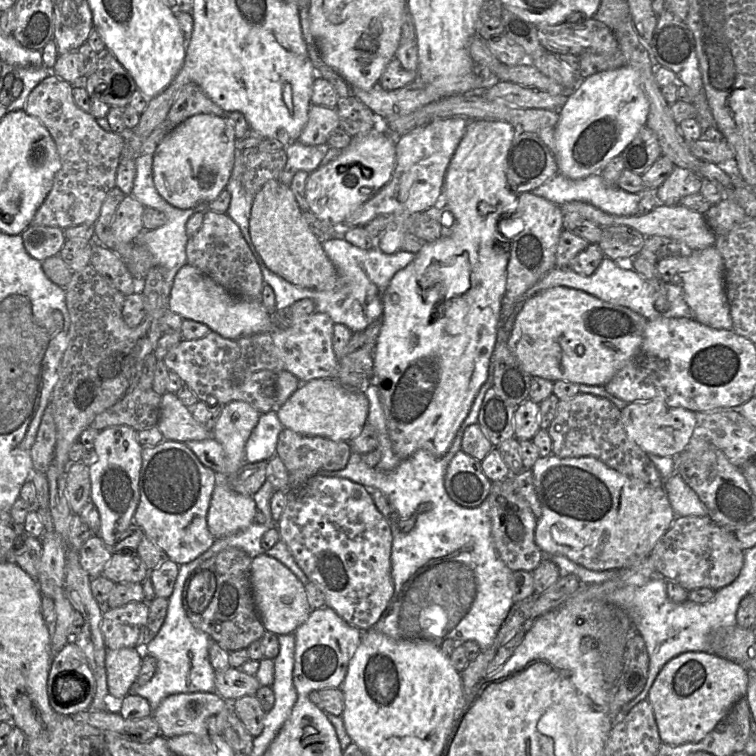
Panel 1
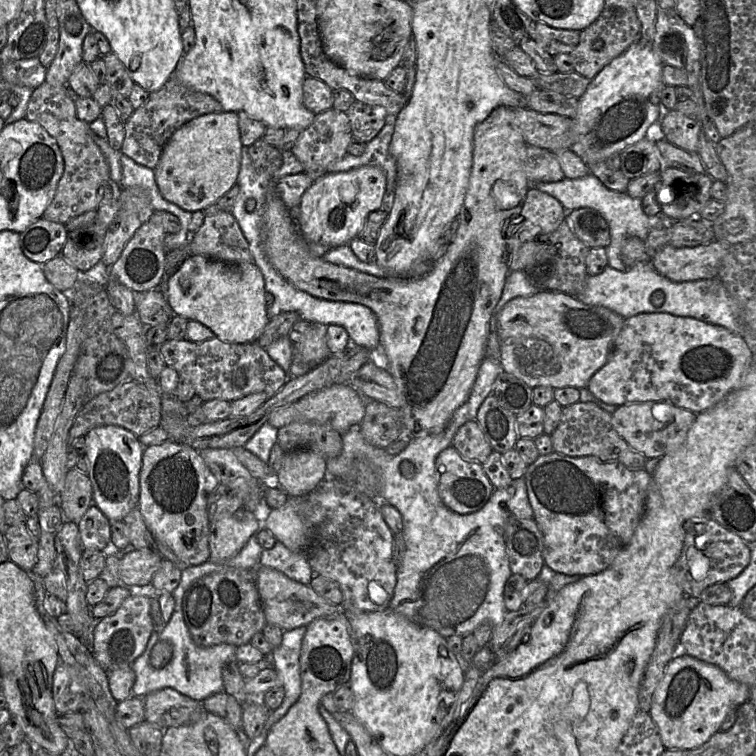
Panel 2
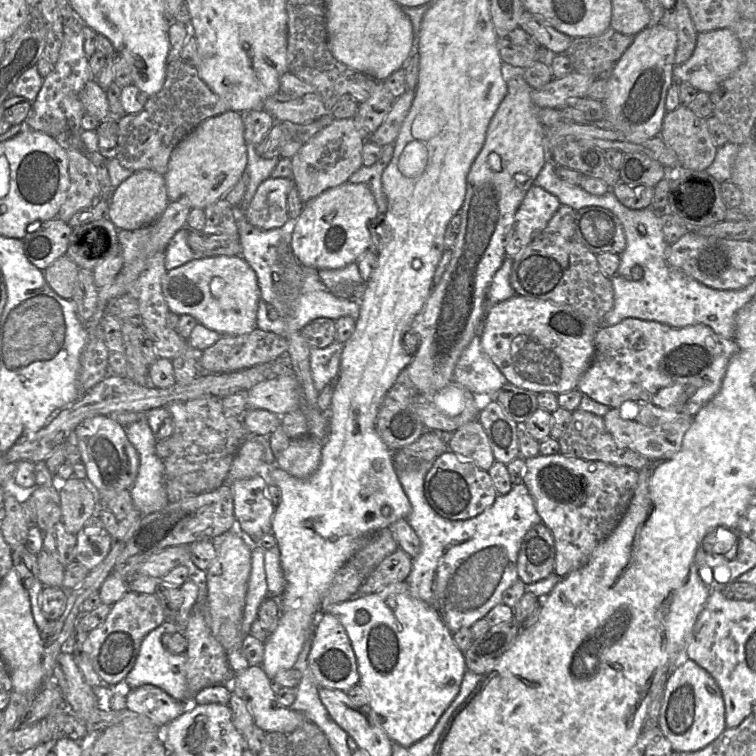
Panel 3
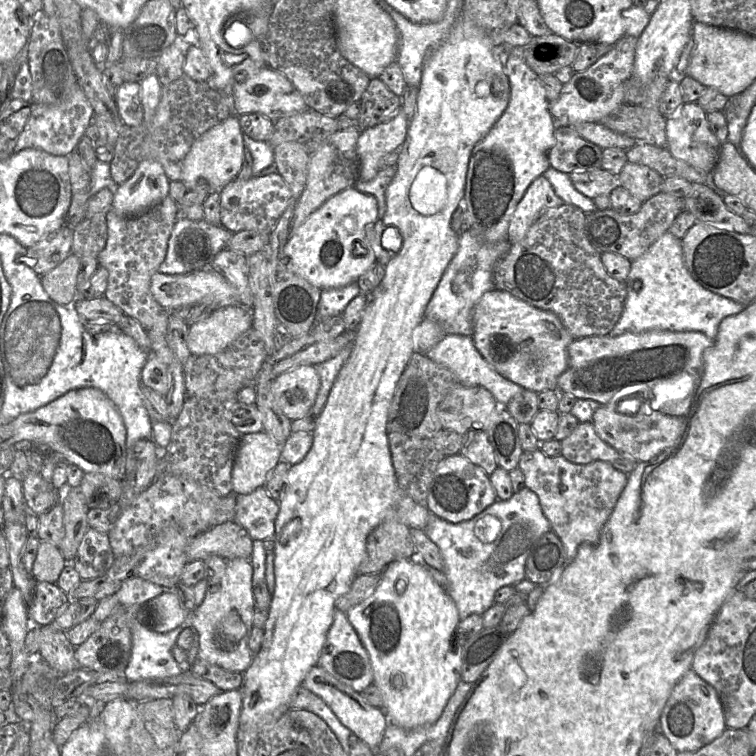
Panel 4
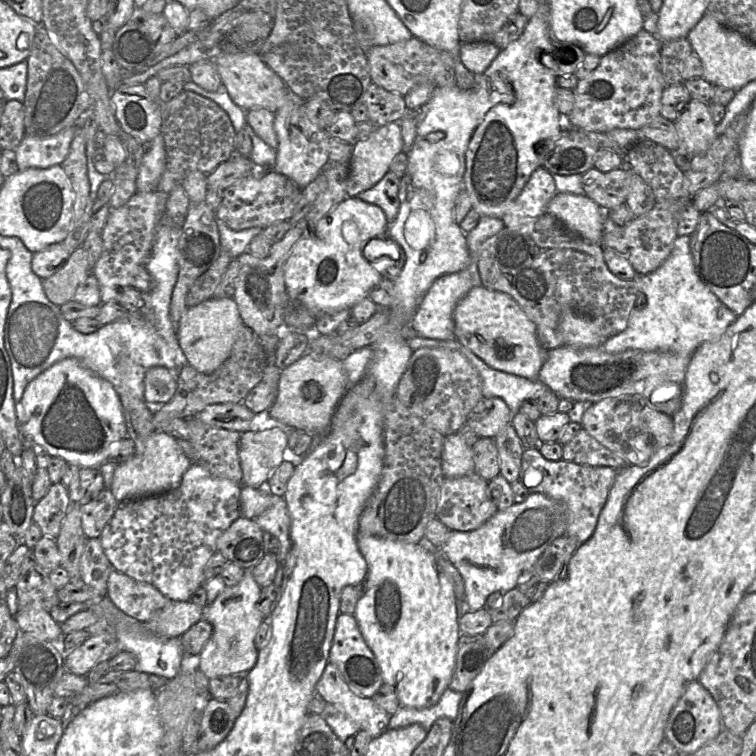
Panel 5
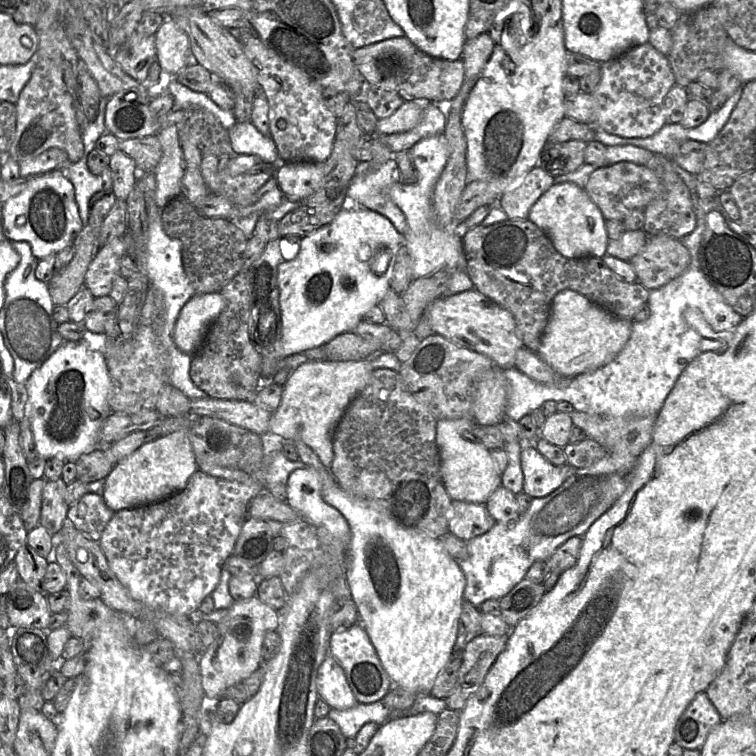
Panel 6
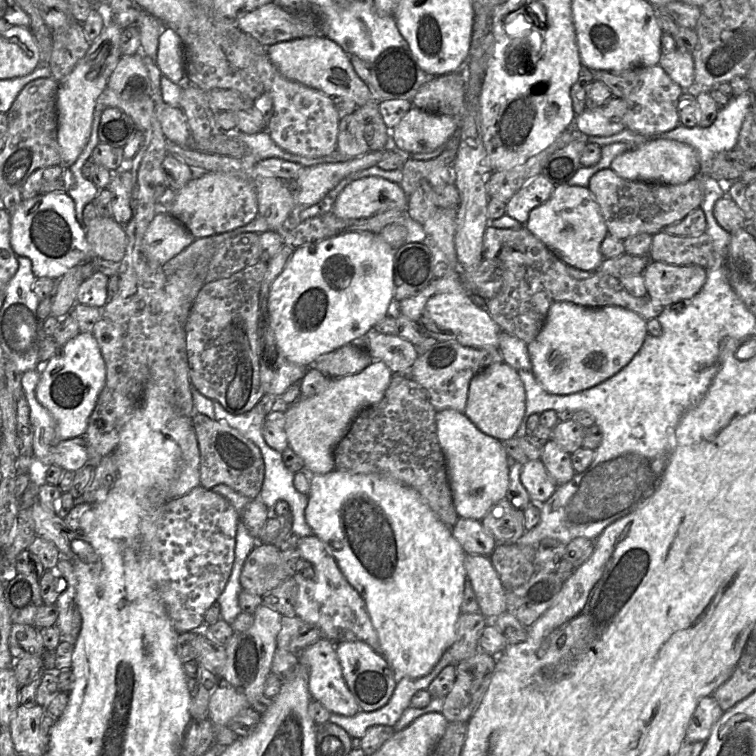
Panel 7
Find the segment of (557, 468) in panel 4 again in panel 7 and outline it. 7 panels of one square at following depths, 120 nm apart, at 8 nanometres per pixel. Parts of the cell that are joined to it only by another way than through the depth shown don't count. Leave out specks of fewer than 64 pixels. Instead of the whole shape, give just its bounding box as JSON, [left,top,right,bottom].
[520,459,557,505]

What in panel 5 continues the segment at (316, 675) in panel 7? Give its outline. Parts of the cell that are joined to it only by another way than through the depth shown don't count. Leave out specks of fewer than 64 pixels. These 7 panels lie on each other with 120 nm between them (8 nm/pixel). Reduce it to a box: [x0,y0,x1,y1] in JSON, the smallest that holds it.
[315,662,391,738]

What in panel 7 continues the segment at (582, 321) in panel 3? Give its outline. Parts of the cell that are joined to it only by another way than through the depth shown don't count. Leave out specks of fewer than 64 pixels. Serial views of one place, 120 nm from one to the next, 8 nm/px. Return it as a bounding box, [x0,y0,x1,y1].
[395,277,502,347]

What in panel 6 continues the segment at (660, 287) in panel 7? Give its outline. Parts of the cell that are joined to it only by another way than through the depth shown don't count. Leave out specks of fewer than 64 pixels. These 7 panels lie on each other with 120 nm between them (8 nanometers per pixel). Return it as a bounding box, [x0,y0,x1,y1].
[629,233,690,290]

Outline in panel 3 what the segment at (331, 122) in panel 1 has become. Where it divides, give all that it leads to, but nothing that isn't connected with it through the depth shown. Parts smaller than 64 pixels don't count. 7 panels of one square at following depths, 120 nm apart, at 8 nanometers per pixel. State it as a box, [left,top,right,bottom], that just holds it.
[291,118,363,203]

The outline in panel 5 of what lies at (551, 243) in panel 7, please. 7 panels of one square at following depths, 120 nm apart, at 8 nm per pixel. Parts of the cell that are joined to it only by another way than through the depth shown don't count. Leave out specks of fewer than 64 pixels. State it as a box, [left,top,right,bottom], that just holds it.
[546,192,604,244]

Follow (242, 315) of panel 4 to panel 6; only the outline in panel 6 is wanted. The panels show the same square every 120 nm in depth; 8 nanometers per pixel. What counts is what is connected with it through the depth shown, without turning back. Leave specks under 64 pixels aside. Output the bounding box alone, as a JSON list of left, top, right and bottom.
[173,292,225,353]

